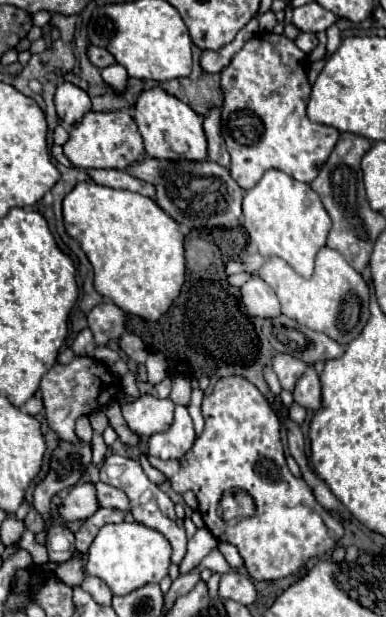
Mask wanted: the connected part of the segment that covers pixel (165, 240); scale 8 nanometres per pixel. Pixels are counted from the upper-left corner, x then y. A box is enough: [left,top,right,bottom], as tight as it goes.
[63,182,185,320]

